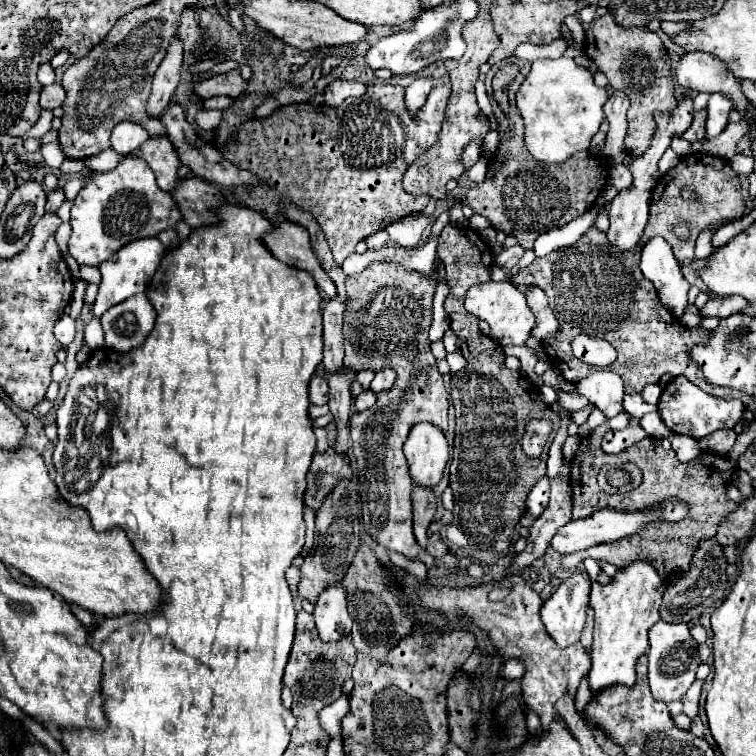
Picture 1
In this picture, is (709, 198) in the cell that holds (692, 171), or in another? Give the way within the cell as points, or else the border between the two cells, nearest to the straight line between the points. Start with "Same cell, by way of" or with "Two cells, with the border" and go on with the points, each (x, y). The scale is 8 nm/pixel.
Same cell, by way of (697, 181)

